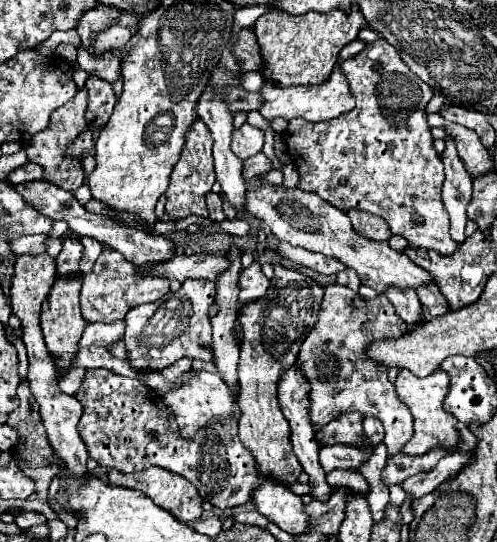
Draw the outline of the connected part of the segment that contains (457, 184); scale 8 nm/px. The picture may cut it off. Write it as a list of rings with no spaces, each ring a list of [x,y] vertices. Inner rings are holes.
[[[446,137],[446,149],[442,153],[442,163],[444,163],[444,189],[442,189],[442,199],[446,205],[446,211],[450,215],[450,233],[454,241],[464,241],[464,227],[466,227],[466,207],[470,205],[472,199],[472,177],[468,177],[458,153],[456,153],[456,143],[454,137]]]

